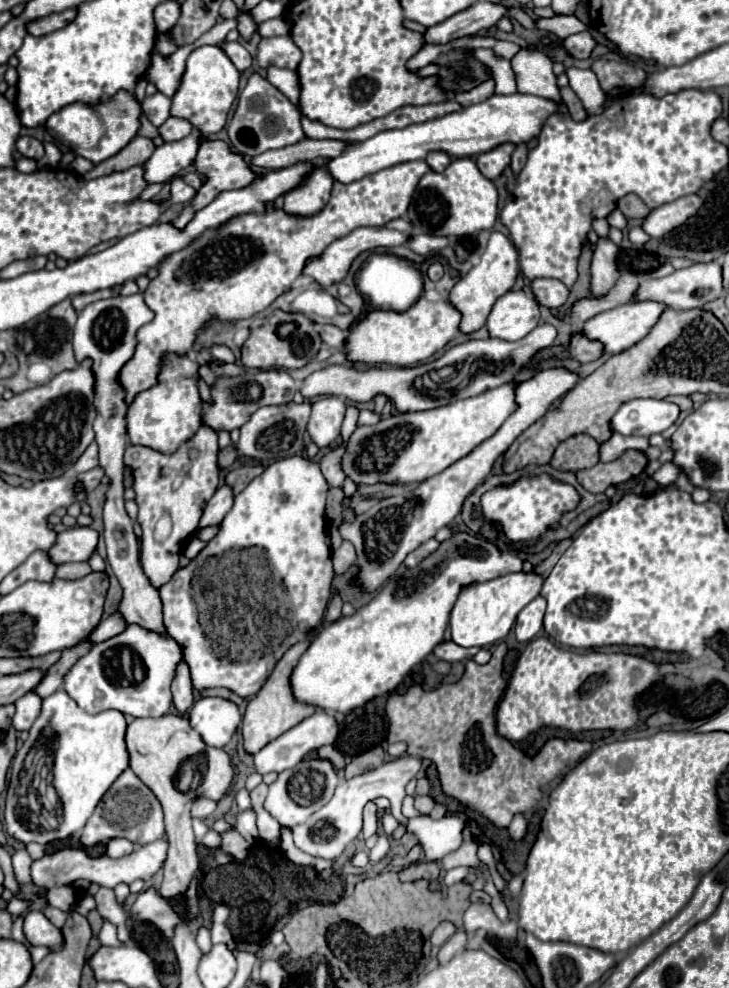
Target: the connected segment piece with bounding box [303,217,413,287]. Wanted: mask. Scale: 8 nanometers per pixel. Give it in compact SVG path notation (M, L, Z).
M405 217L393 219L393 221L389 221L389 223L381 225L381 227L359 227L359 229L355 229L355 231L351 231L347 237L331 243L331 245L325 249L325 253L323 253L321 259L309 261L309 263L307 263L307 269L303 271L303 275L311 275L317 283L321 283L323 287L329 287L329 285L333 285L333 283L339 283L339 281L347 275L353 259L355 259L359 253L369 251L369 249L375 249L375 247L399 247L399 245L405 245L405 243L409 243L411 233L413 233L413 225L411 225L411 221L405 219Z

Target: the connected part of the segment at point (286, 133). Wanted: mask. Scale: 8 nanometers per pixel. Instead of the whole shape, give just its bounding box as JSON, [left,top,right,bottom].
[227,73,305,157]

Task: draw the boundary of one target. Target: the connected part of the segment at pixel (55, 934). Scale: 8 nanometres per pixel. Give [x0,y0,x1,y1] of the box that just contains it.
[23,911,63,951]

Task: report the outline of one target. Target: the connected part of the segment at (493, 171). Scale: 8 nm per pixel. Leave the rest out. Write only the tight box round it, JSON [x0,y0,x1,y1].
[477,143,515,181]

